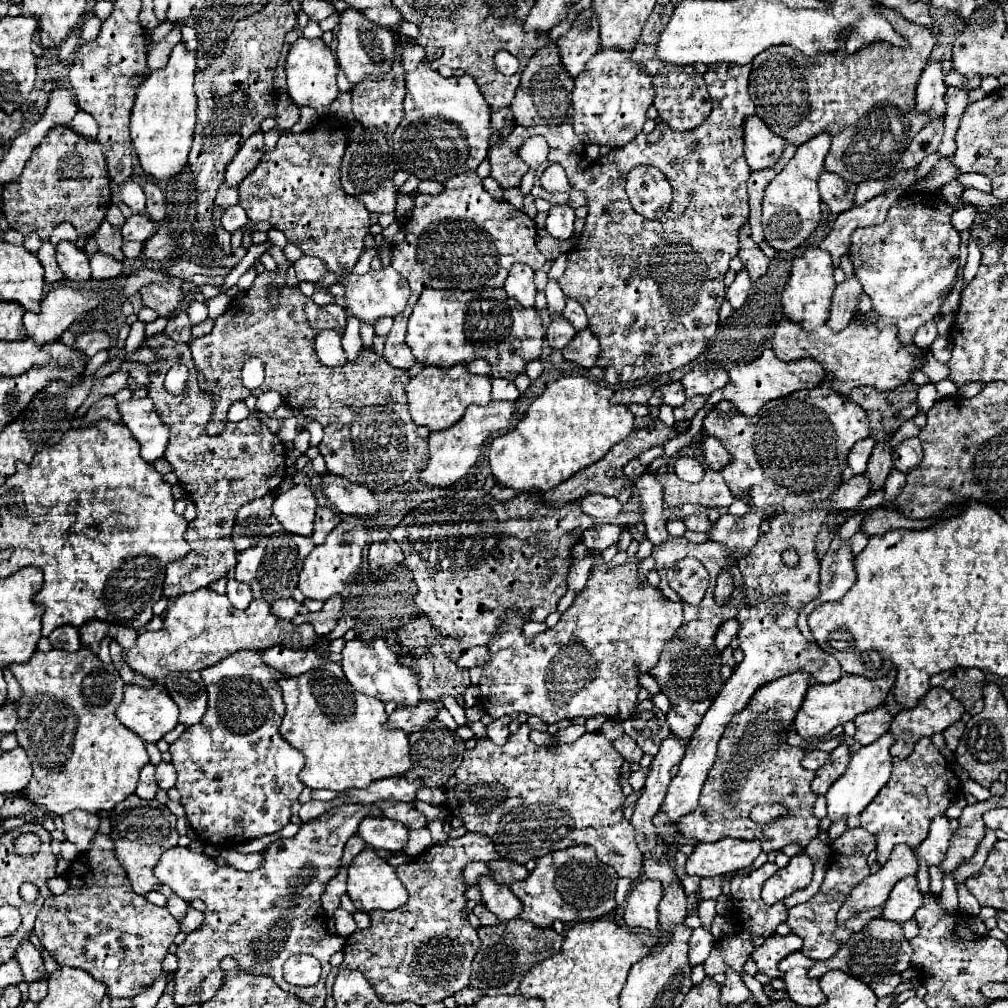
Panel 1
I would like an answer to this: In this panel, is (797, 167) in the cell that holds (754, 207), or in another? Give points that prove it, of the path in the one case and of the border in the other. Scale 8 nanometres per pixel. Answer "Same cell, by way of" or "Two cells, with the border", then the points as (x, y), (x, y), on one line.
Two cells, with the border (764, 239), (762, 202), (765, 189), (783, 170), (789, 159), (793, 158), (796, 146)

